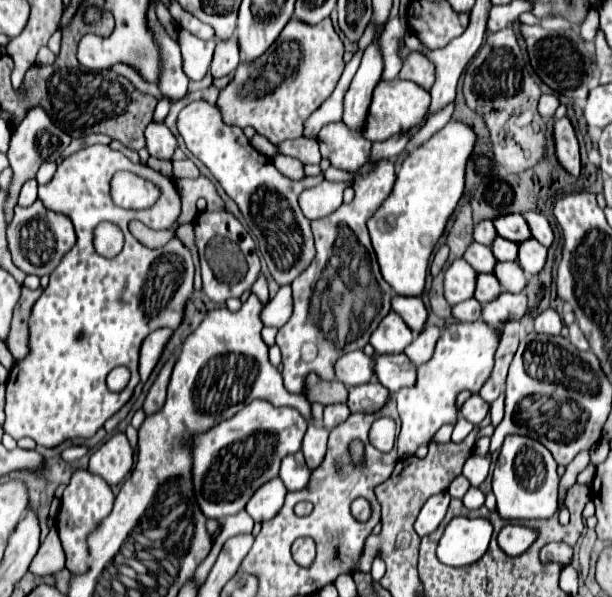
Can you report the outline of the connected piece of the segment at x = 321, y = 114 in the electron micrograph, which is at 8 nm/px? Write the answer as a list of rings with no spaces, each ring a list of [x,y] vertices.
[[[368,26],[368,30],[364,32],[364,36],[358,42],[358,49],[353,58],[346,64],[346,70],[342,72],[336,90],[332,92],[332,96],[312,114],[312,118],[308,118],[308,122],[304,124],[304,136],[312,136],[316,138],[320,128],[330,124],[330,122],[340,122],[342,120],[342,108],[344,108],[344,94],[354,78],[354,74],[360,65],[360,61],[364,52],[364,46],[372,40],[372,26]]]

